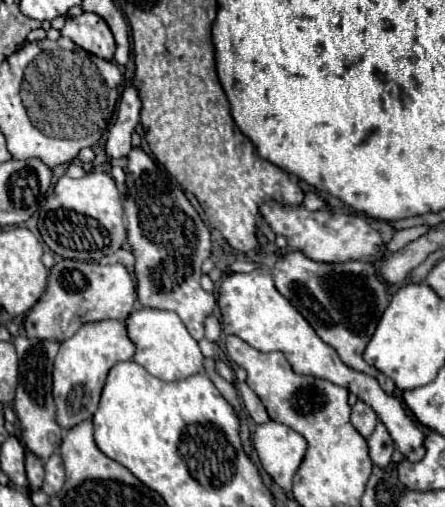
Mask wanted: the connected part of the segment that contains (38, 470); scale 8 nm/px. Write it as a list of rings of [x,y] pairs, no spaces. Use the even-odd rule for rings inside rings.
[[[27,451],[27,453],[25,453],[25,469],[27,469],[27,479],[29,479],[31,489],[33,489],[33,491],[39,489],[41,483],[43,483],[43,475],[45,475],[43,461],[41,461],[35,453]]]

